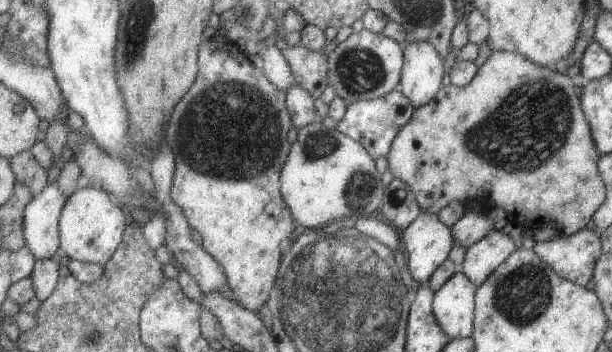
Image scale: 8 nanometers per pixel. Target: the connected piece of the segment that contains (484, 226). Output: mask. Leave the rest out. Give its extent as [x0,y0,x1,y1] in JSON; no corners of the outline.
[450,211,493,250]

